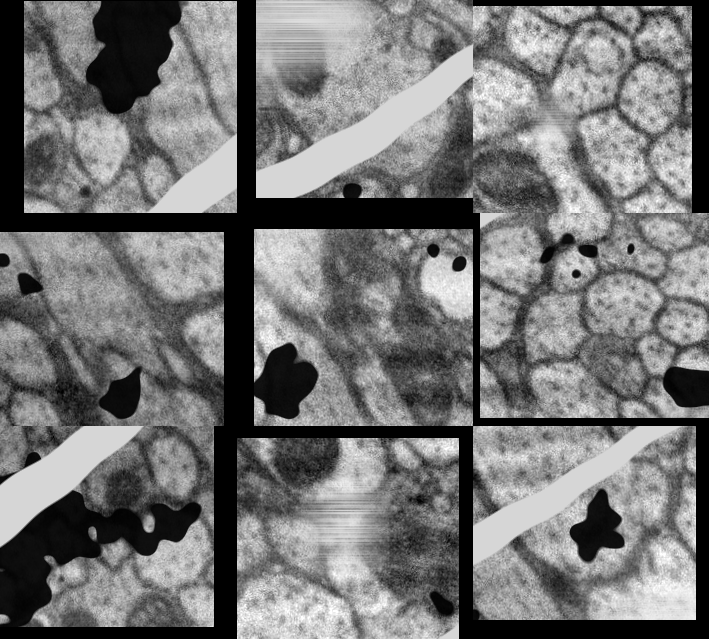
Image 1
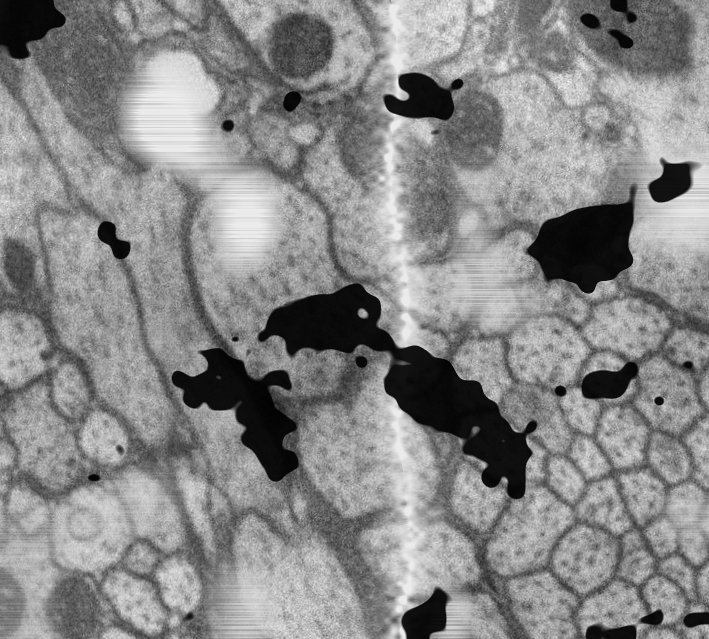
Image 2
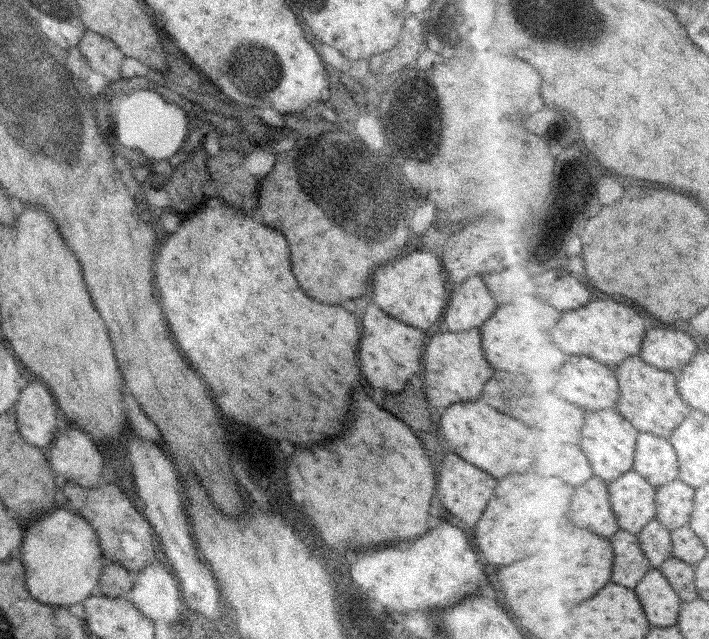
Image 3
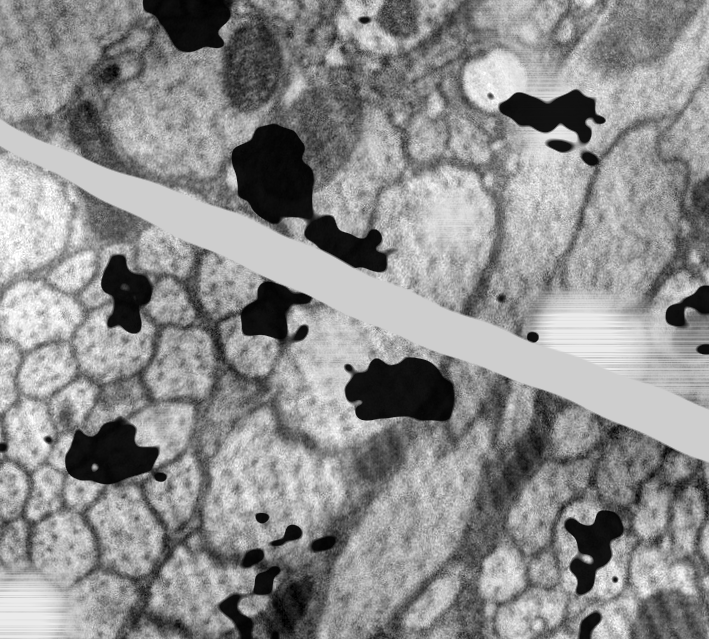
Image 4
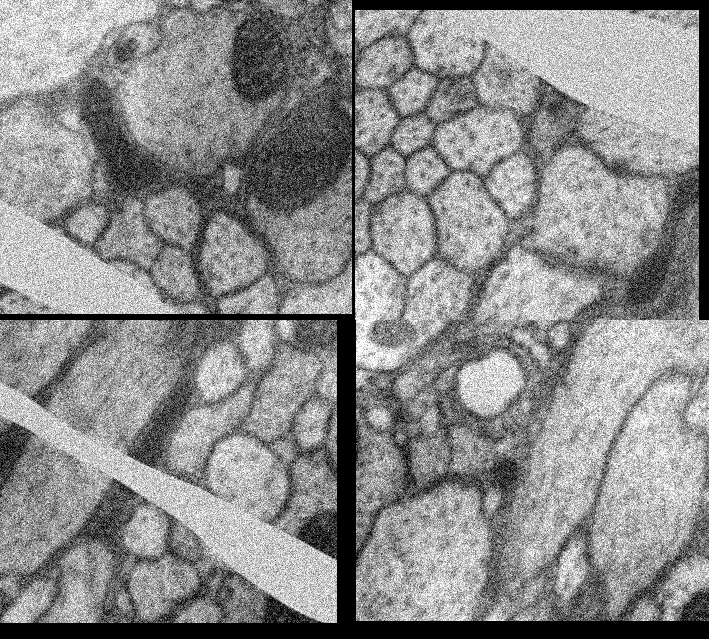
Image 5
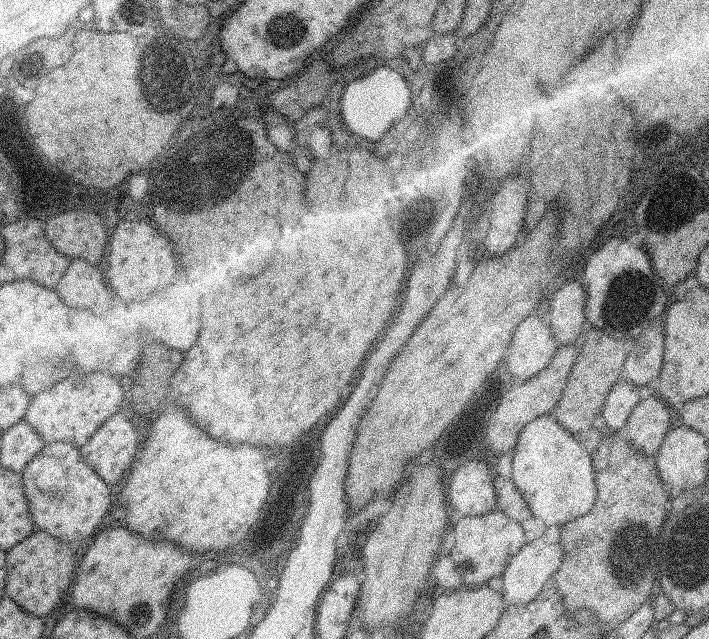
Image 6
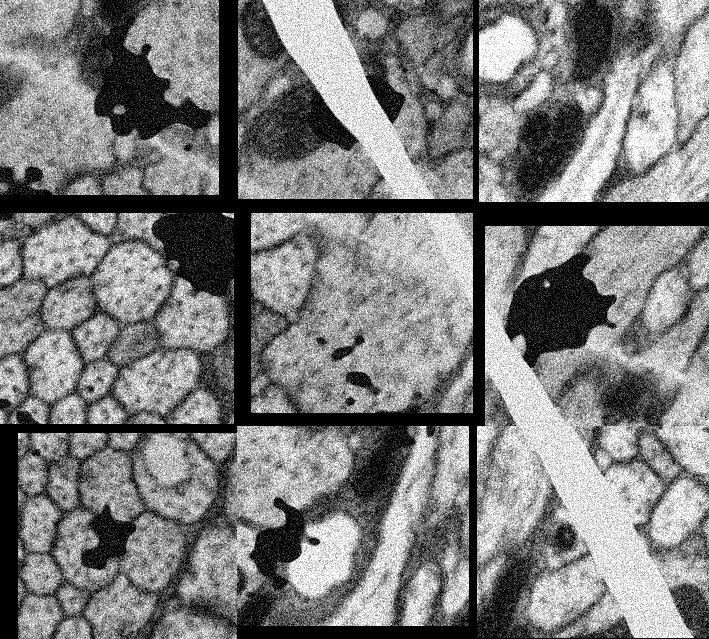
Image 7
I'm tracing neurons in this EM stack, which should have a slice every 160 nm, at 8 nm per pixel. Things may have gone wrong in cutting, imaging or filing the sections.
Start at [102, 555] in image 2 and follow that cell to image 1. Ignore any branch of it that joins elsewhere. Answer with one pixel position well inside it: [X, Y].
[170, 548]

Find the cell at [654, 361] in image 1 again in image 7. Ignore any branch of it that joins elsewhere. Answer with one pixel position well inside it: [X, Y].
[94, 338]

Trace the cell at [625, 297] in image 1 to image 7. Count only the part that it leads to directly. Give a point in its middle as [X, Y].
[132, 282]

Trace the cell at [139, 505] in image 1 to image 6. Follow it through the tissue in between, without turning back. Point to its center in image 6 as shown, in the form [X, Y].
[599, 371]

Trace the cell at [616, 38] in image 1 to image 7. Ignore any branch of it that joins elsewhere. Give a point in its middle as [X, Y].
[188, 504]

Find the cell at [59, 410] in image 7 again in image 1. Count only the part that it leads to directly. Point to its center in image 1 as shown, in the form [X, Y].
[656, 39]

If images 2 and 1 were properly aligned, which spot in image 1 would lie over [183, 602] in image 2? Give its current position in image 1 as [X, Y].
[29, 420]

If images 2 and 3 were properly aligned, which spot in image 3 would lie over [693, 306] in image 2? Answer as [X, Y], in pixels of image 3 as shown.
[660, 300]

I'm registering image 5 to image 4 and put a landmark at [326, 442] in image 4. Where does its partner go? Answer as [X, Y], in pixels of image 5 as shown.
[655, 159]

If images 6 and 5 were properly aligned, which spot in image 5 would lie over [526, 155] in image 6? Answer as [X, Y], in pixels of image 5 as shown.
[614, 456]

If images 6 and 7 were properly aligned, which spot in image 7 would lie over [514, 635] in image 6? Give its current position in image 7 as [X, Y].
[608, 616]

